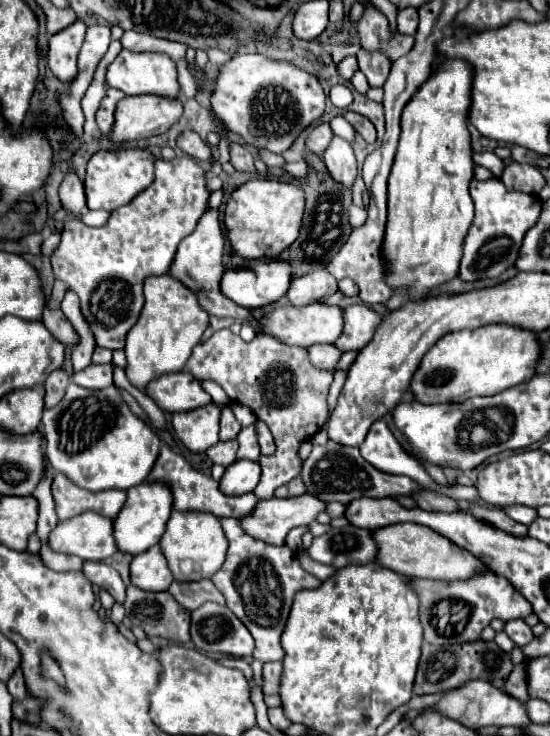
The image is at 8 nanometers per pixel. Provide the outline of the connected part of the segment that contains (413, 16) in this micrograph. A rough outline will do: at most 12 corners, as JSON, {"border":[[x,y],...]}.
{"border":[[398,10],[396,30],[416,34],[418,10]]}

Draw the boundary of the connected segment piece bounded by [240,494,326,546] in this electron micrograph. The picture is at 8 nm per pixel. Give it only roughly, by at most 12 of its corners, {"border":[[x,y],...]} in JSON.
{"border":[[312,494],[260,500],[240,524],[280,546],[326,504]]}

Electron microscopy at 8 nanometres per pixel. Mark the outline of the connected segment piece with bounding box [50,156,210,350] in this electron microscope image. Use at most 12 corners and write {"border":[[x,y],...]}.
{"border":[[192,156],[108,224],[68,218],[50,256],[104,348],[122,350],[146,276],[208,208]]}

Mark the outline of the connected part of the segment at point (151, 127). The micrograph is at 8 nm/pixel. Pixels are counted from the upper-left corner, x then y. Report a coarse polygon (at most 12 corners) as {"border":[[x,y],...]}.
{"border":[[124,96],[110,140],[164,134],[180,116],[178,98]]}

